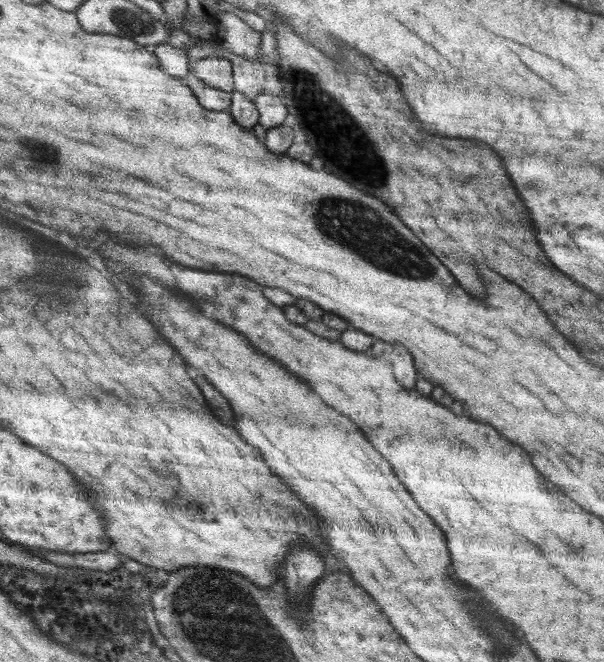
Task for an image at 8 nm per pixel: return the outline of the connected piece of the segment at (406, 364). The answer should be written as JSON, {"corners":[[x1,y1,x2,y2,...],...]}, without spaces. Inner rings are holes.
{"corners":[[376,342,370,348,372,356,384,356,392,368,394,368,394,376,402,382,402,386,408,390,416,384,416,368,412,364,412,356,404,350,404,346,392,346,386,342]]}

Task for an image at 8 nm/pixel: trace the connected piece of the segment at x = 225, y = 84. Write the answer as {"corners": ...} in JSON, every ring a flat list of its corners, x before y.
{"corners":[[222,57,200,59,193,63,192,73,210,87,226,92,234,90,231,60]]}

